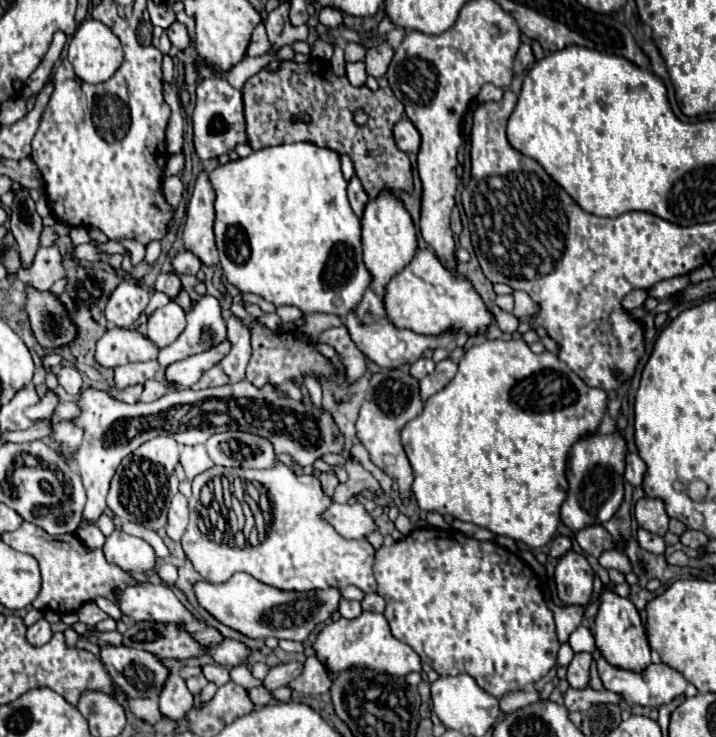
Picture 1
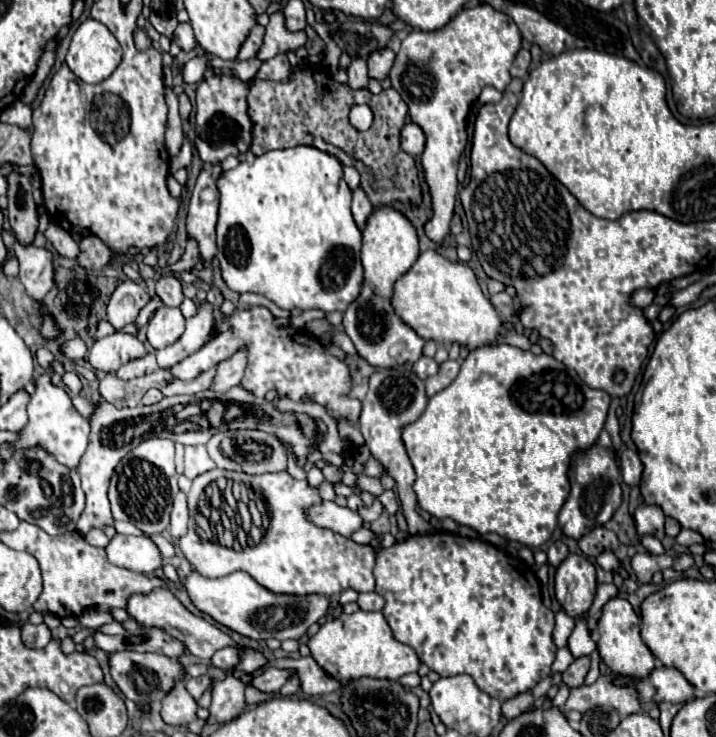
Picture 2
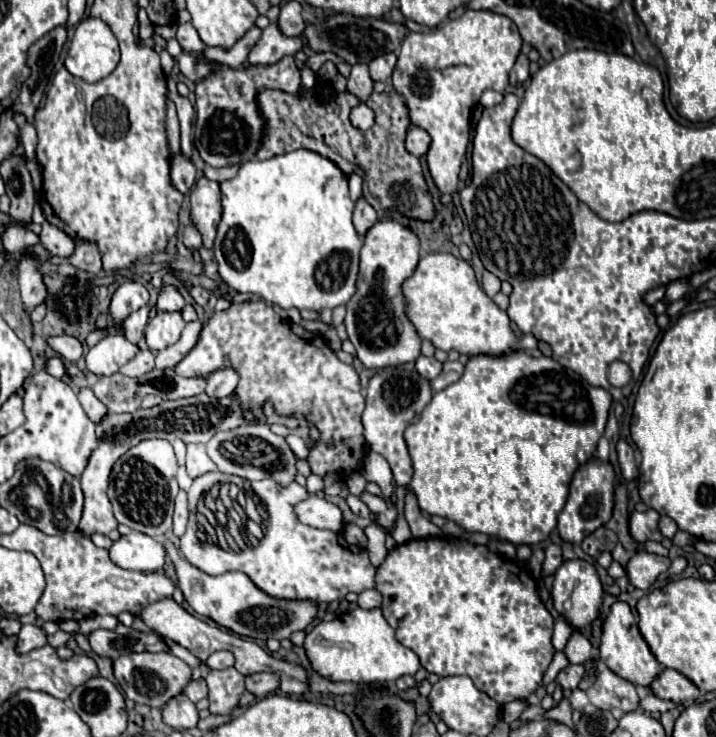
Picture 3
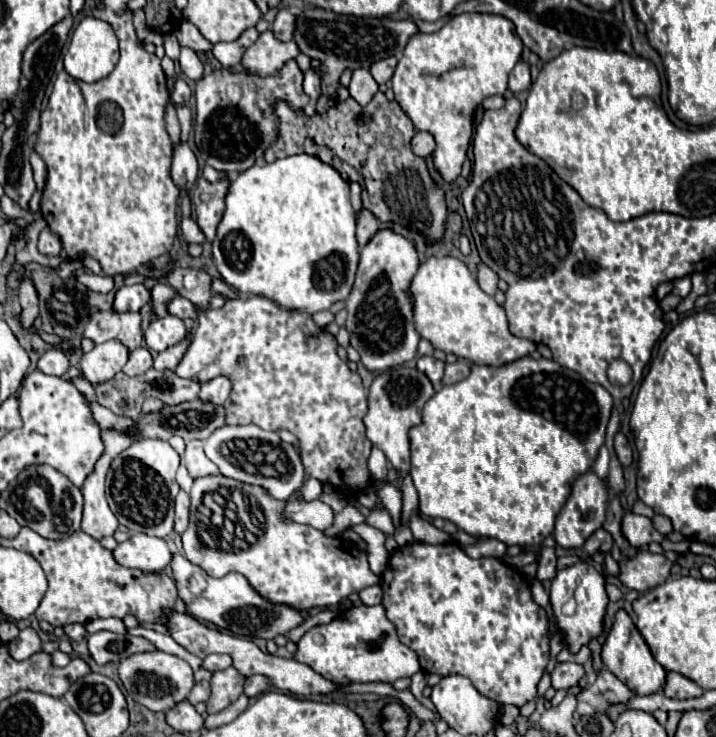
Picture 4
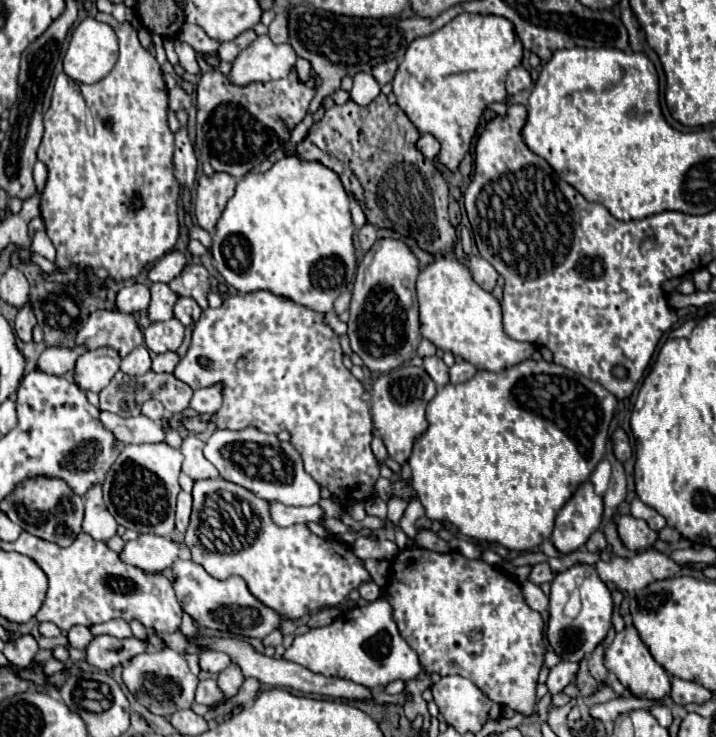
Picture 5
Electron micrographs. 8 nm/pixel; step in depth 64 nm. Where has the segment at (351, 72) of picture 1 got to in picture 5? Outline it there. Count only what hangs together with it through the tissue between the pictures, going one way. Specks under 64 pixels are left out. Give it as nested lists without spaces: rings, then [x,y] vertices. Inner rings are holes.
[[[358,72],[354,76],[354,86],[350,90],[350,98],[360,104],[360,106],[368,106],[376,96],[380,94],[380,86],[378,82],[374,80],[372,74],[366,74],[366,72]]]

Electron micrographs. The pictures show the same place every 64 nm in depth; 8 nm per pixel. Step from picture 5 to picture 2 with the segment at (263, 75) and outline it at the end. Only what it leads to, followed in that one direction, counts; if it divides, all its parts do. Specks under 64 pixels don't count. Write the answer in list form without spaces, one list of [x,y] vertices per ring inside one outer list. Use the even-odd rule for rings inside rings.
[[[278,10],[270,16],[270,22],[266,26],[264,44],[258,52],[258,58],[262,62],[274,58],[276,54],[284,54],[286,50],[296,50],[306,44],[306,32],[288,32],[284,24],[284,12]]]

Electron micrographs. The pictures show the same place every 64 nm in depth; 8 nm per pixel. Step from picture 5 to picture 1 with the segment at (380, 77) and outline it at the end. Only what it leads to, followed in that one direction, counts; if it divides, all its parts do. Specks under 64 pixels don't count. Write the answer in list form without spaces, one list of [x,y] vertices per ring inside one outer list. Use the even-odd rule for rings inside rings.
[[[378,42],[374,46],[368,48],[366,56],[364,56],[364,66],[366,66],[366,72],[374,78],[380,78],[386,74],[388,70],[388,64],[394,56],[394,50],[386,44],[386,42]]]

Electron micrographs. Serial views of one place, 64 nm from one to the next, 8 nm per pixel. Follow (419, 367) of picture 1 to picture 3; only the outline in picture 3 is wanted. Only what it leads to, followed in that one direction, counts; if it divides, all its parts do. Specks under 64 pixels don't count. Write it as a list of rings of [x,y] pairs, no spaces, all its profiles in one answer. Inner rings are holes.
[[[420,356],[416,360],[416,370],[420,376],[424,376],[426,380],[432,380],[436,378],[440,372],[442,372],[442,364],[436,360],[436,358],[426,358],[426,356]]]

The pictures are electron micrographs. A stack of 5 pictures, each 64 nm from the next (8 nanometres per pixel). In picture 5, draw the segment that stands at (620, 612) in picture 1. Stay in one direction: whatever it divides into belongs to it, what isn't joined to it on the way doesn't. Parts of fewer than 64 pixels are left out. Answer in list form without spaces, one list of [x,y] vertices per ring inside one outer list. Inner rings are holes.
[[[626,624],[620,632],[616,632],[614,640],[604,652],[604,666],[608,672],[612,672],[632,694],[640,698],[656,698],[664,700],[670,694],[670,674],[652,658],[650,650],[642,644],[636,628],[632,624]]]

